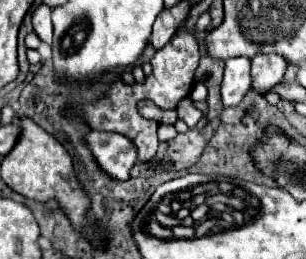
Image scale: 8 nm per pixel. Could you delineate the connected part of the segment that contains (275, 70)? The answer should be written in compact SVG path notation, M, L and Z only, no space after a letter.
M257 54L251 60L251 86L255 92L259 94L267 94L273 86L277 86L283 80L287 62L281 56L265 56L265 54Z

